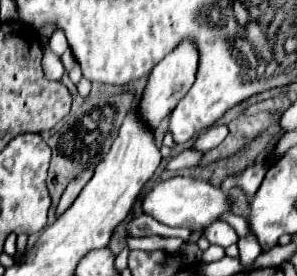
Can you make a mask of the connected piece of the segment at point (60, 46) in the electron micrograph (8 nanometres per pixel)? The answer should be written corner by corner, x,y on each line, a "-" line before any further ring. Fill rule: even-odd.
59,30
59,36
51,36
49,38
49,46
51,46
51,50
57,54
57,56
61,56
65,50
69,50
69,44
67,44
67,38
65,38
65,34

